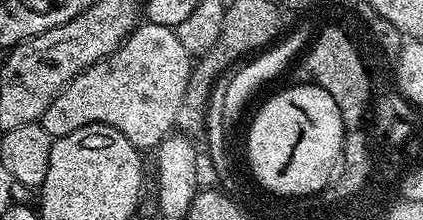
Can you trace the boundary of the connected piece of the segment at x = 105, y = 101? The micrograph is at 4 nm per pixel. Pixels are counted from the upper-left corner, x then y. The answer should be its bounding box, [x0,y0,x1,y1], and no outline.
[43,22,193,153]

